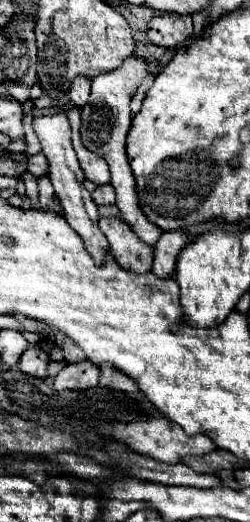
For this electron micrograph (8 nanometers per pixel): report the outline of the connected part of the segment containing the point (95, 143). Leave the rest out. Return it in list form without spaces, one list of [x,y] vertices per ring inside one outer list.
[[[131,56],[129,60],[123,62],[121,68],[117,68],[109,74],[99,74],[97,78],[93,78],[89,100],[87,100],[87,104],[83,106],[83,112],[81,112],[81,140],[83,140],[83,146],[87,150],[99,154],[109,164],[111,186],[115,188],[115,194],[117,194],[115,206],[121,212],[121,220],[125,220],[125,224],[131,226],[131,230],[143,242],[147,242],[147,246],[153,248],[157,244],[157,238],[161,236],[161,230],[157,226],[153,226],[143,216],[143,212],[139,210],[133,172],[129,168],[129,160],[127,160],[127,154],[125,154],[125,140],[127,140],[127,132],[131,128],[129,102],[131,102],[133,92],[145,80],[147,74],[149,74],[149,62],[145,62],[139,56]]]

